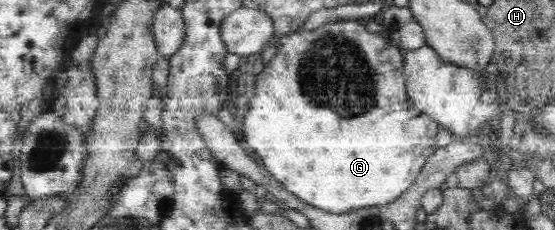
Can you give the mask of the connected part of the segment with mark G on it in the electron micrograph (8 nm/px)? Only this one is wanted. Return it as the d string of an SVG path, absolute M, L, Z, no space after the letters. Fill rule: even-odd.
M334 18L327 19L326 22L322 22L320 26L315 28L302 28L288 34L275 35L269 41L269 45L274 47L275 54L264 68L265 71L254 77L253 86L256 89L256 95L251 100L250 108L248 108L244 120L244 132L247 137L244 143L263 166L290 192L293 192L308 204L313 204L318 208L336 214L388 204L394 198L398 198L402 192L414 184L414 180L426 165L428 158L435 154L435 150L438 148L436 138L438 138L438 132L442 128L434 118L420 112L415 107L414 102L411 102L410 95L407 94L404 76L404 51L385 35L372 34L364 26L365 24L360 23L358 19ZM368 92L372 92L372 96L374 96L374 106L372 106L372 102L366 100Z

